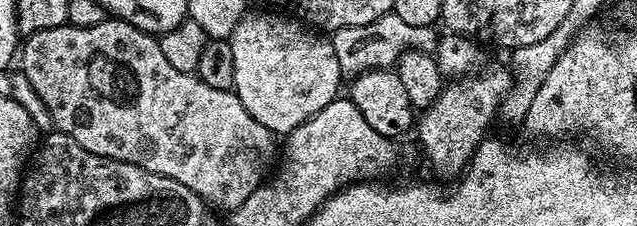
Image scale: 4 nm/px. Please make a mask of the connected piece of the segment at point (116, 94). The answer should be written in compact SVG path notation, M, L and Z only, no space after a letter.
M107 17L101 25L92 27L64 25L45 29L26 36L24 43L27 44L21 47L22 74L26 75L29 85L33 85L52 121L59 126L56 128L77 141L77 145L89 149L89 153L132 163L149 173L169 177L216 208L239 207L268 178L275 159L276 136L248 113L234 91L209 89L198 74L173 69L173 65L165 61L156 36L138 31L123 19Z

